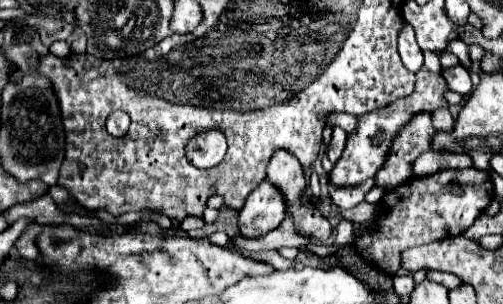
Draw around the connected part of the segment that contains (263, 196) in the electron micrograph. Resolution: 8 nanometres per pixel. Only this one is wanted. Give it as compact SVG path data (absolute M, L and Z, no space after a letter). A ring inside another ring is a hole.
M265 179L247 197L243 209L239 211L239 229L245 237L261 237L275 229L287 215L287 203L283 203L283 193Z

